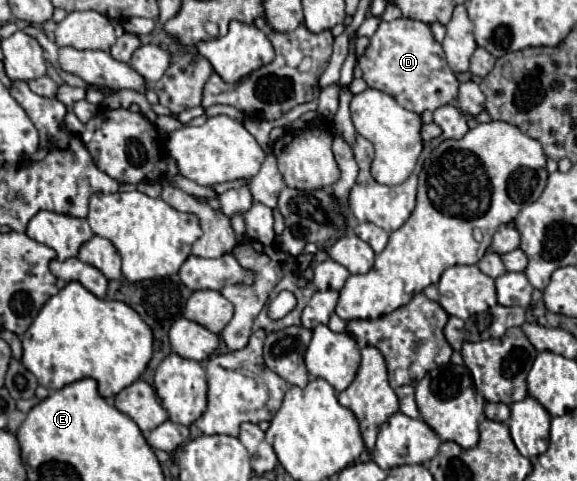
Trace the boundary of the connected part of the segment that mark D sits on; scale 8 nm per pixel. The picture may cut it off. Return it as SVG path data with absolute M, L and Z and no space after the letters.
M397 18L391 22L381 20L365 54L357 60L357 66L363 70L363 78L369 88L387 92L403 108L419 116L457 100L459 80L449 70L441 44L433 40L429 26L423 22L413 22L407 18Z

